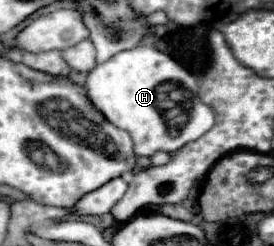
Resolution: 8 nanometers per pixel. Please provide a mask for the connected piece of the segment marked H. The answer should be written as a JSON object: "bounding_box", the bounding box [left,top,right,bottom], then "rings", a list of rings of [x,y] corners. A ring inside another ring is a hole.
{"bounding_box":[85,45,215,157],"rings":[[[153,45],[127,49],[113,55],[105,63],[99,63],[93,71],[89,71],[85,87],[91,103],[115,127],[131,135],[137,155],[151,157],[157,151],[173,153],[185,143],[199,139],[215,123],[211,107],[201,103],[199,95],[179,95],[197,93],[197,77]]]}

